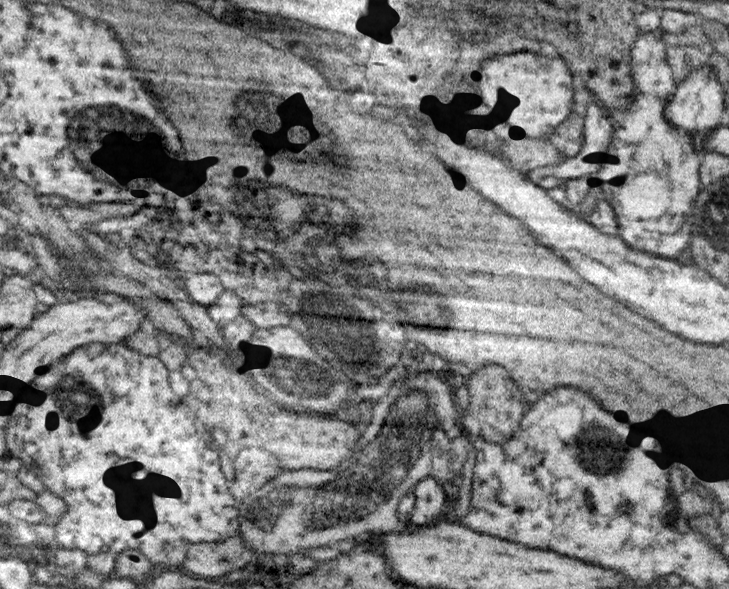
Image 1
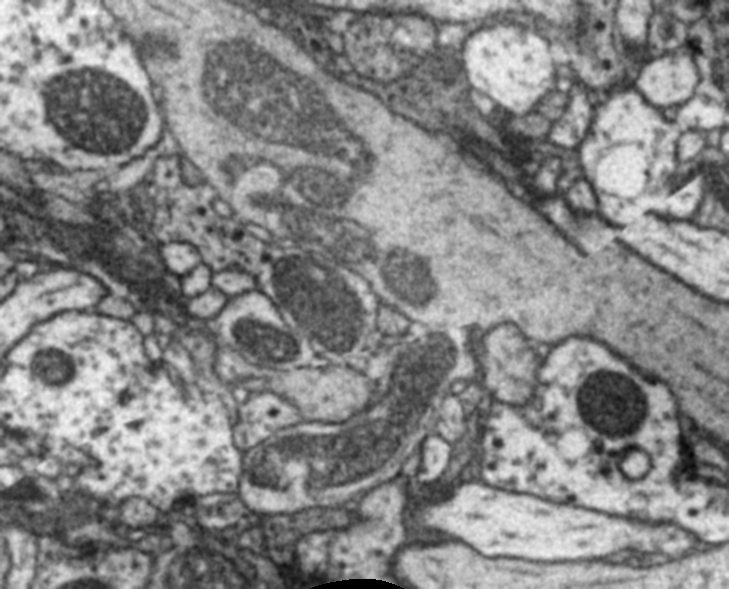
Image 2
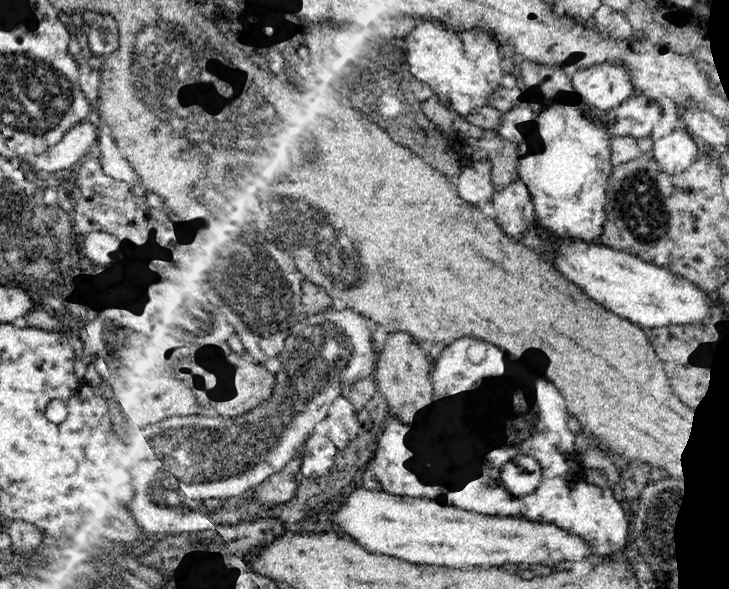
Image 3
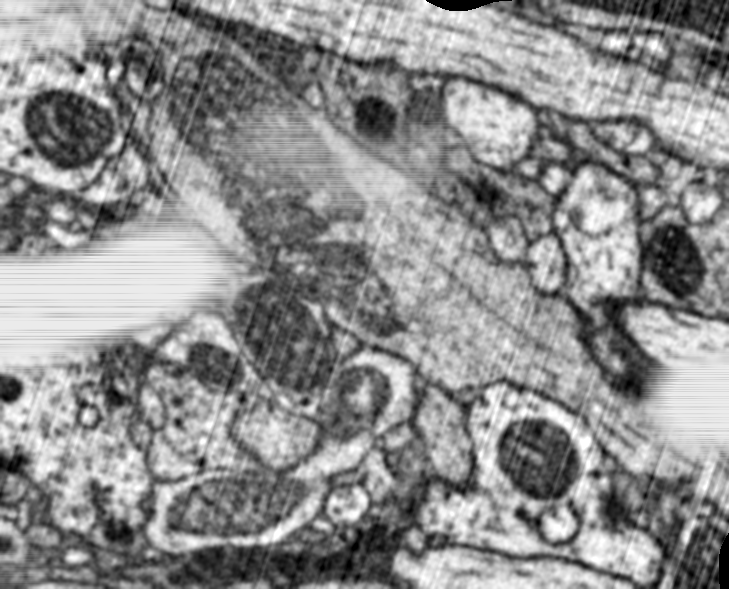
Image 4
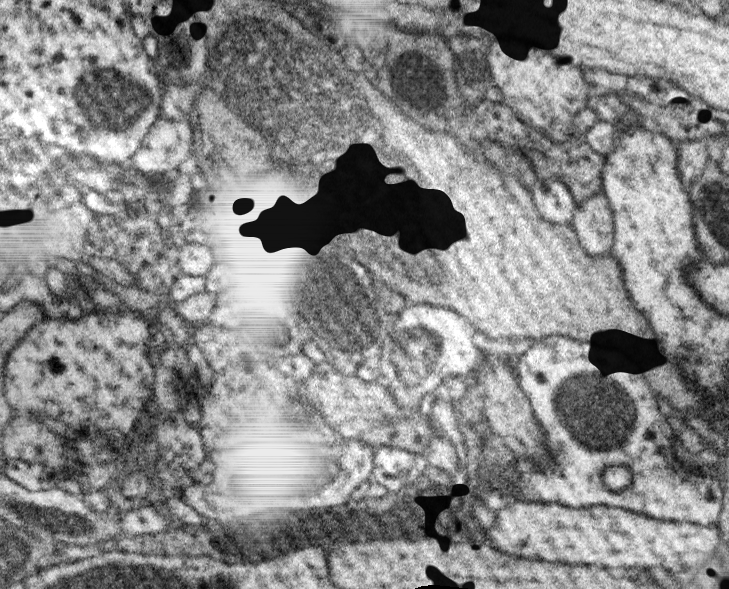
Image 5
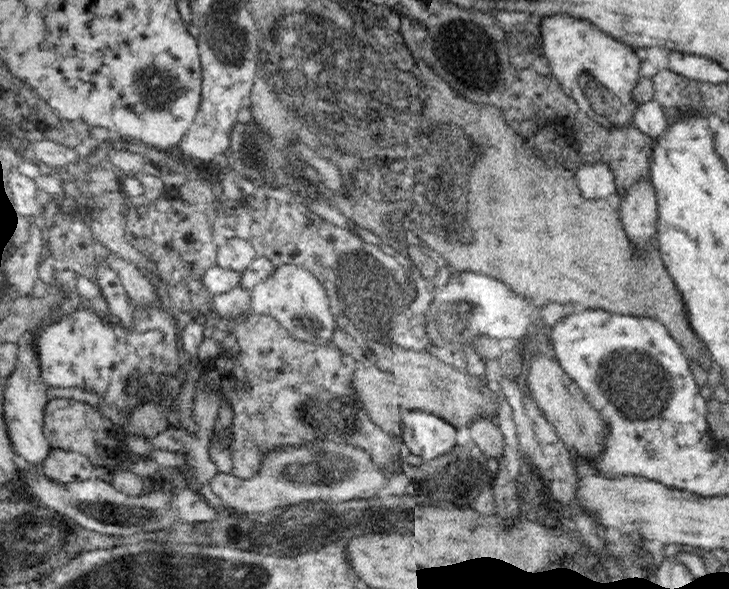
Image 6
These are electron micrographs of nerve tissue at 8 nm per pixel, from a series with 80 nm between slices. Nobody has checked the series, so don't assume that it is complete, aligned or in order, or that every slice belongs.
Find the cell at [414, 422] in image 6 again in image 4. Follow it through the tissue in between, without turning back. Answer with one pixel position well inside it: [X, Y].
[346, 505]

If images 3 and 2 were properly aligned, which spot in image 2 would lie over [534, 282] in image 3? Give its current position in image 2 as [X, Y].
[636, 273]

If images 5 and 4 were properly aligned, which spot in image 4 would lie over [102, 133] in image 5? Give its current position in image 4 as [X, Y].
[57, 161]

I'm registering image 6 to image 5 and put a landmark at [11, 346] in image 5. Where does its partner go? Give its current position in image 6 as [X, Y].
[51, 332]

